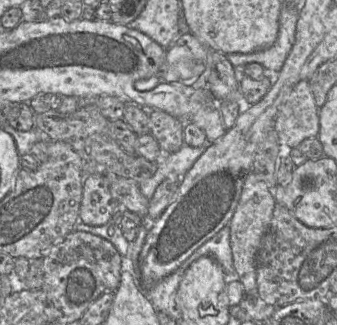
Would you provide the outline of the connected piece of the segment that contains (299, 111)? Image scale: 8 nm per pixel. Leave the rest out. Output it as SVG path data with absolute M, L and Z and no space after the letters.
M299 81L280 105L274 121L274 129L278 137L279 145L287 145L290 148L294 148L298 147L305 139L318 136L318 111L319 108L315 103L309 81Z

